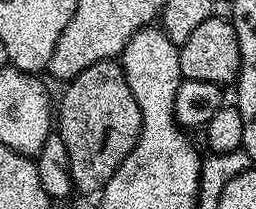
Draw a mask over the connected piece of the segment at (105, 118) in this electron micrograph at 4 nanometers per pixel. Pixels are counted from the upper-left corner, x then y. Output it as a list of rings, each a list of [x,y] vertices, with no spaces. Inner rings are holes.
[[[103,59],[90,69],[82,69],[65,87],[64,96],[58,99],[58,134],[66,141],[66,153],[70,153],[72,186],[77,192],[96,193],[114,177],[118,165],[126,161],[139,141],[142,113],[116,59]]]

